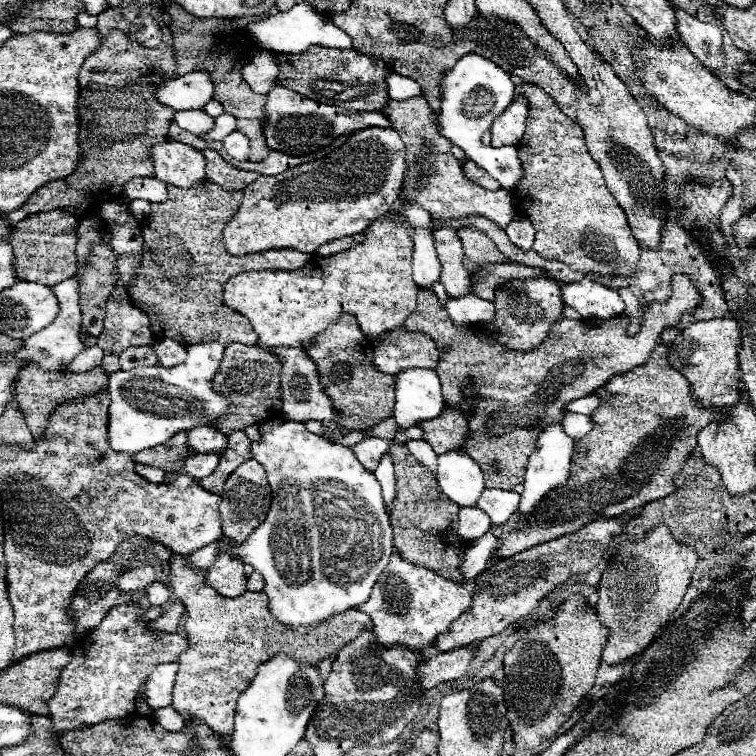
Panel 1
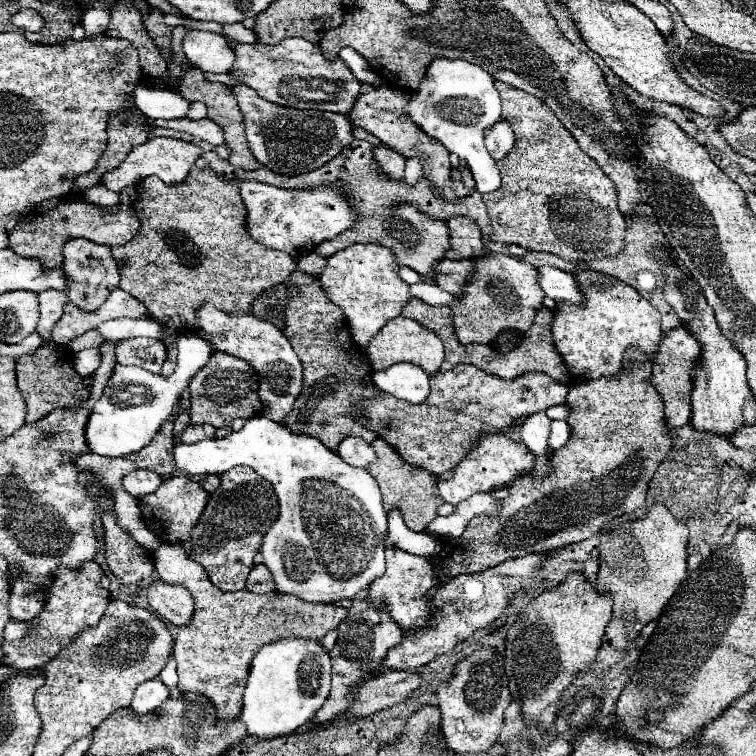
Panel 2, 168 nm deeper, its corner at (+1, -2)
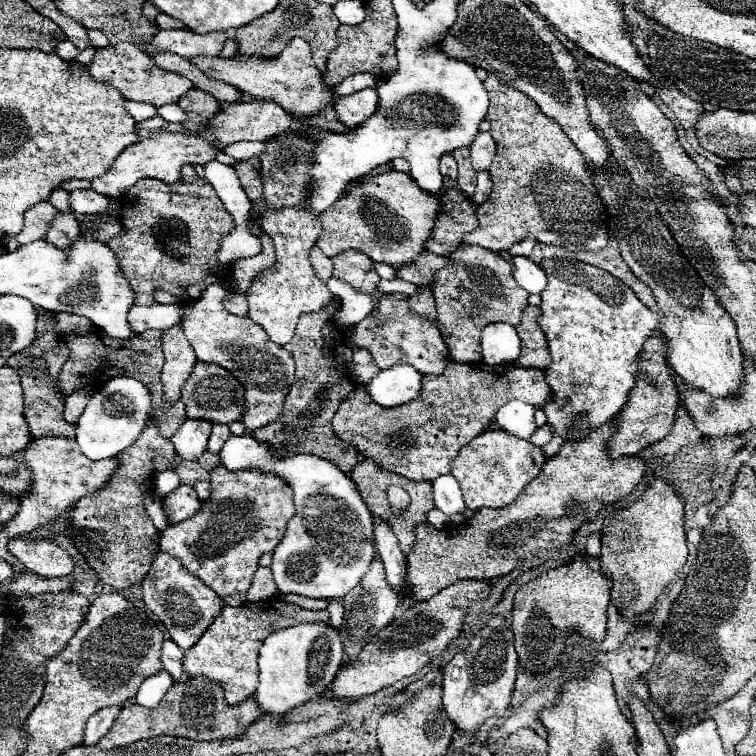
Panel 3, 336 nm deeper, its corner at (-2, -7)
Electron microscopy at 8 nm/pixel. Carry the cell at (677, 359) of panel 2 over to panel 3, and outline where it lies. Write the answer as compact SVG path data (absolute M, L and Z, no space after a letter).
M648 337L648 341L644 341L644 347L642 347L642 353L638 359L636 385L630 389L628 401L616 417L616 431L612 433L610 441L606 441L608 455L612 459L624 457L624 455L636 455L646 445L656 443L662 437L666 437L674 425L676 409L678 409L678 391L676 391L674 379L670 375L670 367L666 365L664 339Z

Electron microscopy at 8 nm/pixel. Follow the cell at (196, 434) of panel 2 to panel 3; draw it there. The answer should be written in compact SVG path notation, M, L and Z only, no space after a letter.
M186 419L180 429L172 435L176 455L182 459L198 459L208 443L212 423L204 419Z

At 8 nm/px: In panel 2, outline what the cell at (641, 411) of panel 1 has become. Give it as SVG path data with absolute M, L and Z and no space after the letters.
M627 348L619 374L601 376L597 380L587 380L571 386L567 394L571 416L567 422L571 424L573 434L563 448L553 452L553 474L547 480L531 480L531 476L525 474L509 488L509 498L503 500L503 512L499 516L475 516L465 528L463 538L443 540L441 554L429 558L441 580L465 572L481 572L509 558L557 550L567 544L587 540L593 534L601 532L605 522L645 506L649 482L659 464L669 454L675 434L663 428L663 400L659 400L659 392L655 392L655 388L651 388L651 380L647 380L647 376L651 376L653 356L655 354L647 356L645 352L639 352L639 348Z

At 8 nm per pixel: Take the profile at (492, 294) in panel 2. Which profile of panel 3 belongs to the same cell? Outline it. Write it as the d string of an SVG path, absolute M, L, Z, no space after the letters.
M460 245L450 255L446 267L442 271L438 269L438 273L434 273L432 295L434 295L434 301L436 301L438 329L444 337L444 343L446 343L452 359L460 361L460 363L478 363L482 359L480 333L488 323L508 321L510 325L518 325L522 311L528 305L528 293L512 277L512 263L506 261L502 255L490 251L490 249L474 247L474 245Z

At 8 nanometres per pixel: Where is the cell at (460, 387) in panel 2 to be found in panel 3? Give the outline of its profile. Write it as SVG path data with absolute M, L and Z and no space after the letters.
M450 361L442 375L422 375L422 393L418 395L418 399L406 405L380 407L366 395L362 387L350 391L332 417L332 429L336 437L354 445L360 455L376 461L376 465L380 465L382 469L394 471L410 481L434 481L436 477L450 473L450 463L458 455L458 451L474 437L478 437L478 433L482 433L482 429L486 429L494 419L498 405L504 405L510 399L520 399L534 407L542 407L542 403L550 401L550 387L546 387L544 371L526 369L514 363L488 365L480 361L466 365Z

